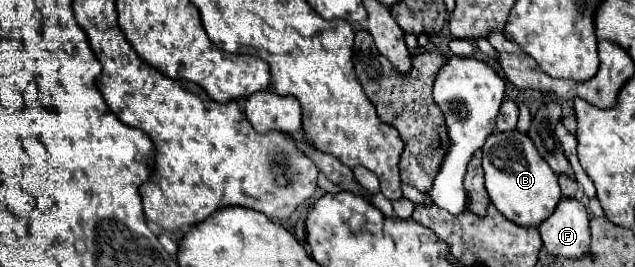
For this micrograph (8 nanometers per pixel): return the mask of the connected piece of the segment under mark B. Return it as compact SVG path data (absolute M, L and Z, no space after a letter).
M517 129L507 133L493 133L487 139L483 145L483 169L491 203L499 213L521 227L539 227L561 201L557 175L537 153L533 141Z

